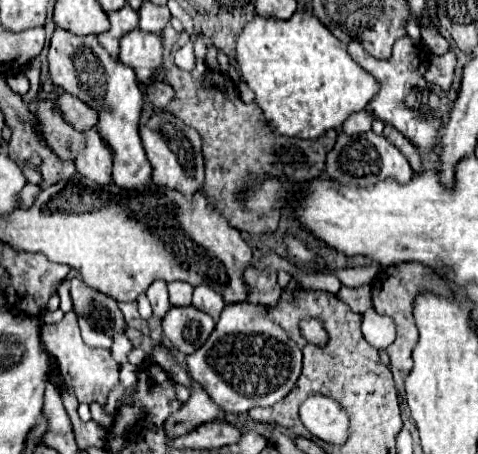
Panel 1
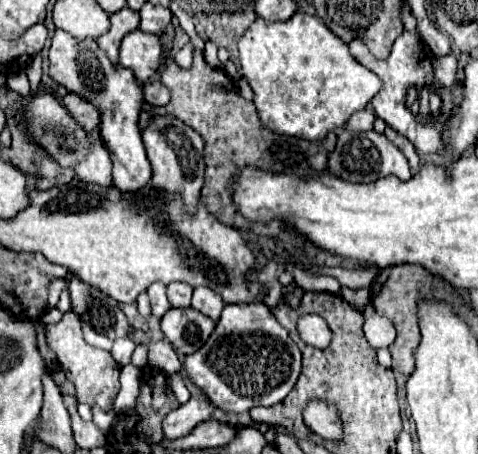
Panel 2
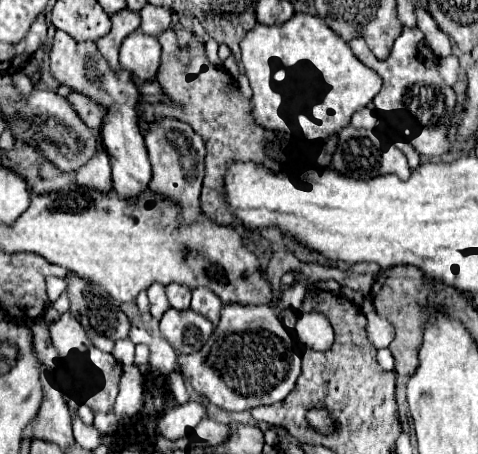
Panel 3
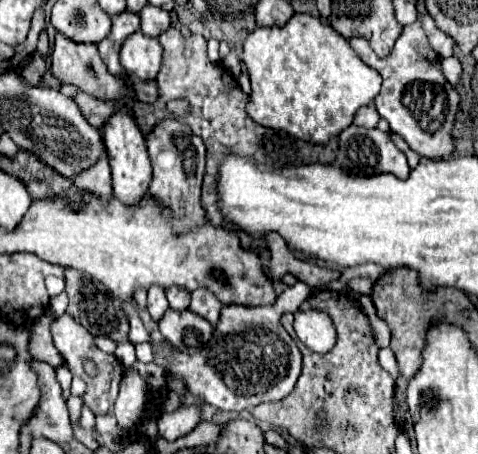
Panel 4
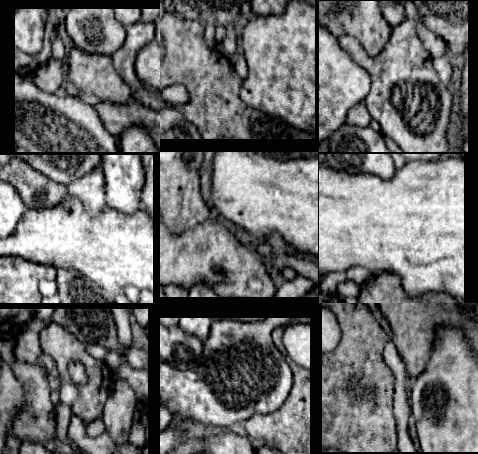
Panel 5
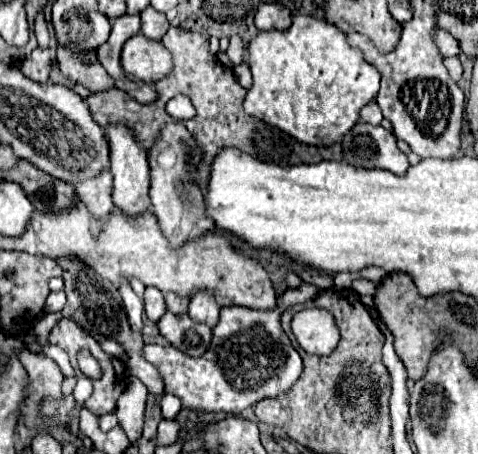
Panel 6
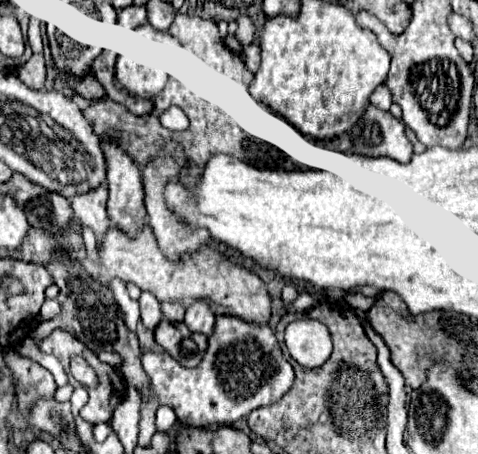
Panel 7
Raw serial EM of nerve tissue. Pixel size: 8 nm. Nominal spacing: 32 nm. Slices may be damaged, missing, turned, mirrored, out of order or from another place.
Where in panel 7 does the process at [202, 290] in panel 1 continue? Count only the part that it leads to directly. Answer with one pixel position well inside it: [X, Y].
[200, 318]

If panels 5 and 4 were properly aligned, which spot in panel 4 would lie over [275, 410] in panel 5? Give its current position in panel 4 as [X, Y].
[285, 395]

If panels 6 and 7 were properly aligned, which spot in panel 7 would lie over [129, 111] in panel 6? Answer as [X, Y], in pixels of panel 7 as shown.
[123, 122]

